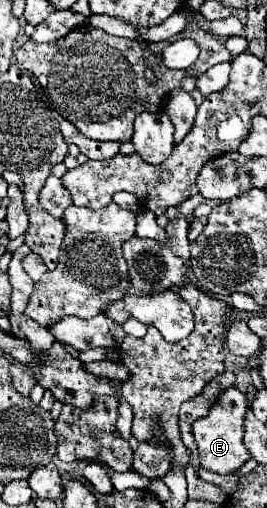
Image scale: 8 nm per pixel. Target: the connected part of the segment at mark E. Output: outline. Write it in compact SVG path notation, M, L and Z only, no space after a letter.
M235 386L227 388L221 398L217 400L217 406L209 408L209 414L195 420L191 426L197 450L199 450L199 460L205 470L211 470L215 474L231 474L239 470L249 458L249 450L243 444L243 418L245 418L247 402L245 394L237 390Z

